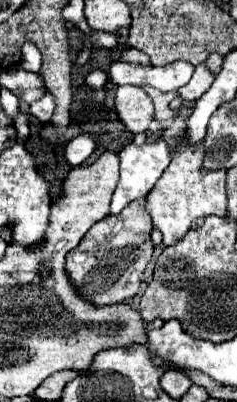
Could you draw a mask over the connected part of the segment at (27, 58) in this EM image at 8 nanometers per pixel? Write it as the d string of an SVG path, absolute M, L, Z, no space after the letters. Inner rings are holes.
M25 44L25 46L23 46L21 66L23 66L25 70L39 72L39 68L41 68L41 54L39 54L39 50L37 50L33 44Z

